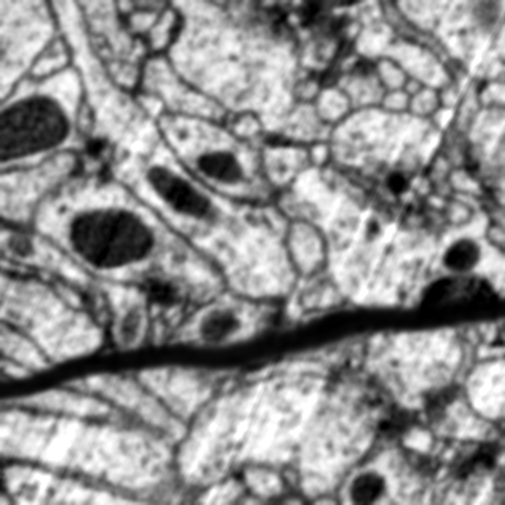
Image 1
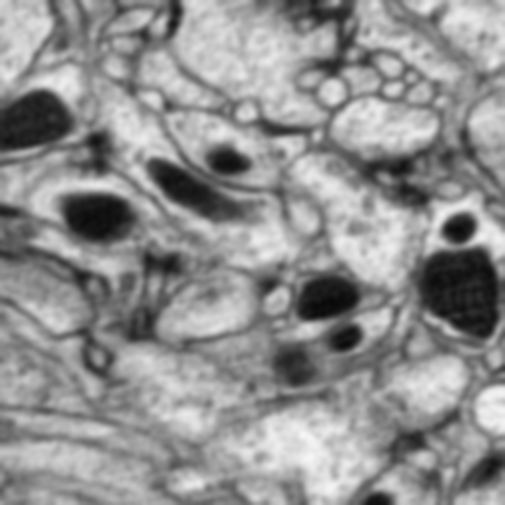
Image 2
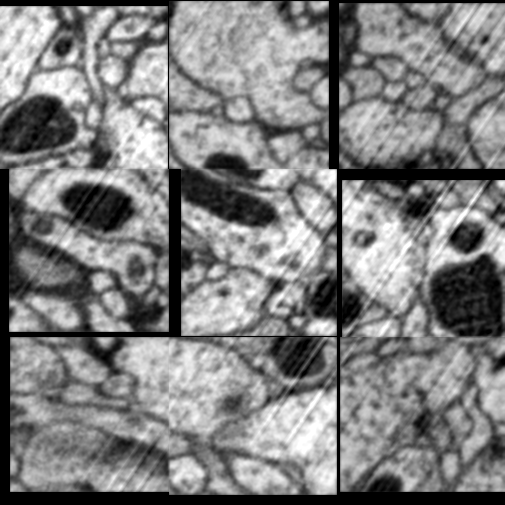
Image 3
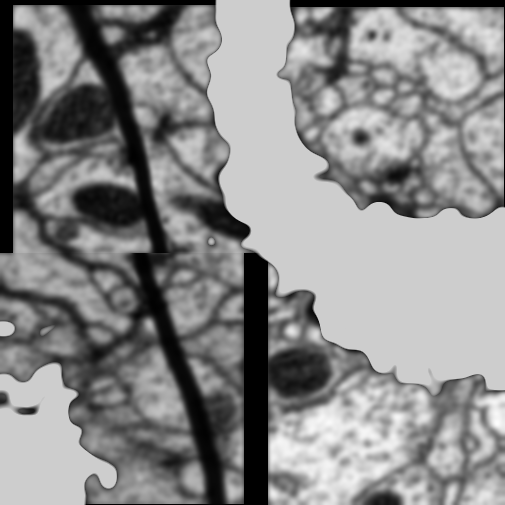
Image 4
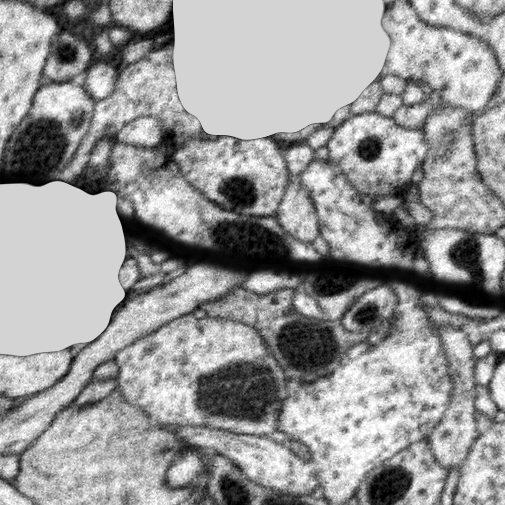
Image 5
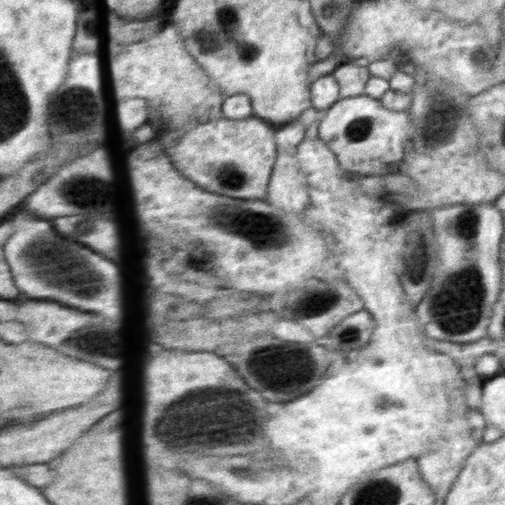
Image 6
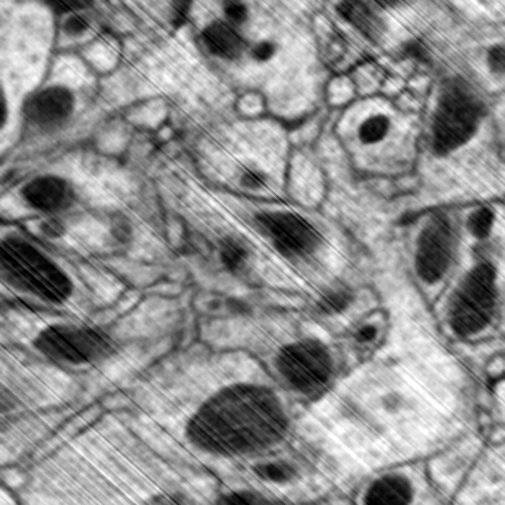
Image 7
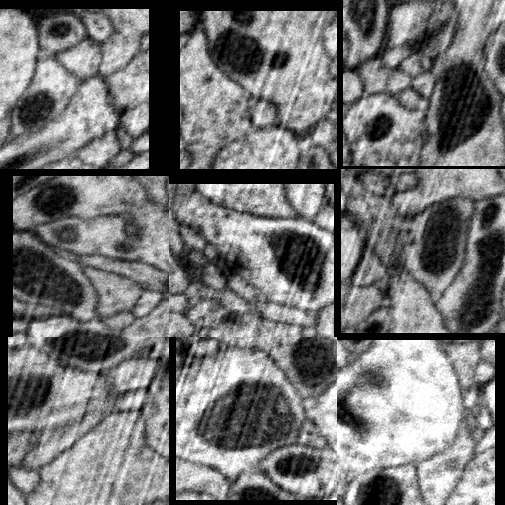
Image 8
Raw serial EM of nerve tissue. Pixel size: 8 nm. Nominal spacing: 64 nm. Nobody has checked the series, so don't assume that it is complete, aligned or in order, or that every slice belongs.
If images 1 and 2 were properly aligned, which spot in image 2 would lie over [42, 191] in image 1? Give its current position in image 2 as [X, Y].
[40, 181]

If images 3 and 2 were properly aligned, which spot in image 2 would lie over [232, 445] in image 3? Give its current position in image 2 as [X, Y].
[232, 456]

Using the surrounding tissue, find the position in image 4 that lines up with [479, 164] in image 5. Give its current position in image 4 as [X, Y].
[474, 149]

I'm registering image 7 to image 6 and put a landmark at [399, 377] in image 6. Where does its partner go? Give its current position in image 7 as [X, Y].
[411, 376]

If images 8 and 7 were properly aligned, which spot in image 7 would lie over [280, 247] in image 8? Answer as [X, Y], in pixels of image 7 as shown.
[283, 232]

